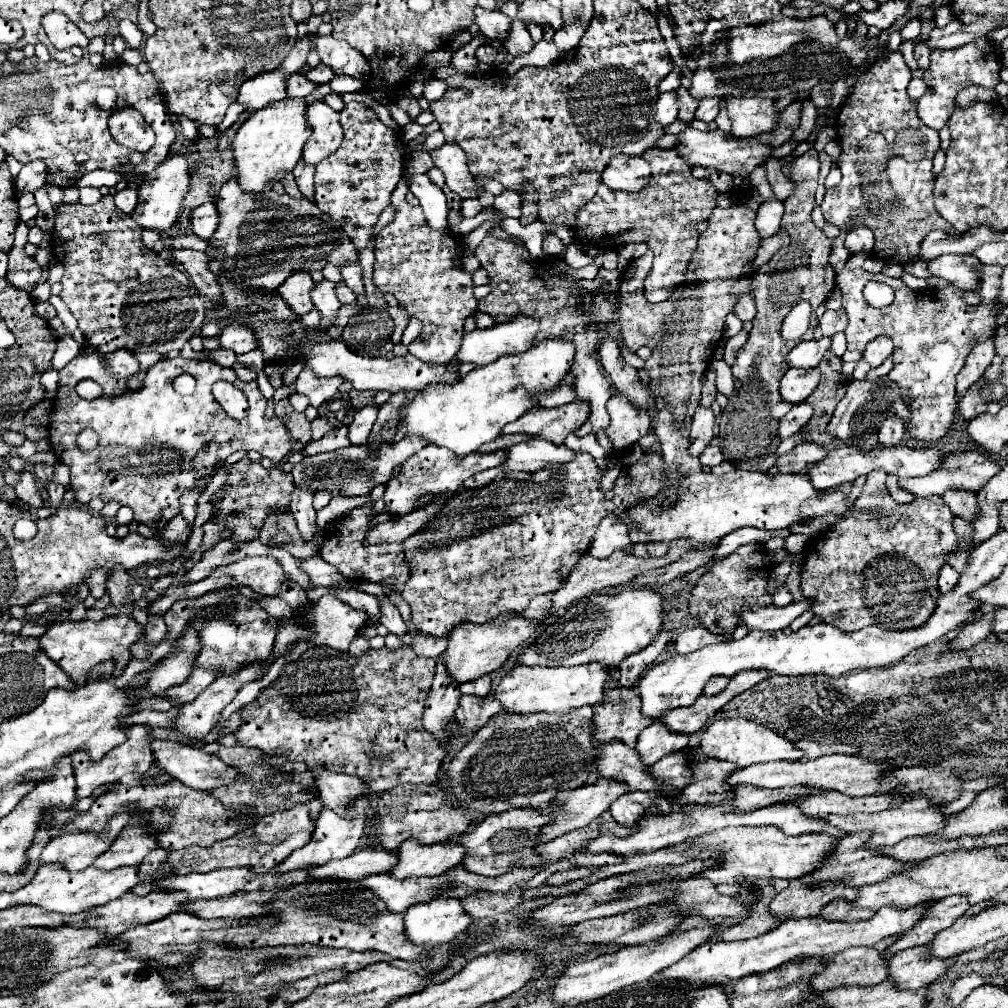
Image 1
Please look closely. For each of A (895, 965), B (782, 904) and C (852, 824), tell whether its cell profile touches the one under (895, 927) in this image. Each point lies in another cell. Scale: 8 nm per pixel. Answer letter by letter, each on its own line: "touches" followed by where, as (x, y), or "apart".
A: apart
B: touches (802, 917)
C: apart

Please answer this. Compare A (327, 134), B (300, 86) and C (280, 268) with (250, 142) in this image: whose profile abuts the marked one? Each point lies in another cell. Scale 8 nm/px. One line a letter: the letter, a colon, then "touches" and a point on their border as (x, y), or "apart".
A: touches (310, 132)
B: touches (295, 97)
C: touches (246, 191)

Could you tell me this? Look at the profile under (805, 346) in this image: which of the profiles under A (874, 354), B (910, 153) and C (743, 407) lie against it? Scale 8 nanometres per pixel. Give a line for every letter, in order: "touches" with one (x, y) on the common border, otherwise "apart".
A: apart
B: apart
C: touches (789, 352)

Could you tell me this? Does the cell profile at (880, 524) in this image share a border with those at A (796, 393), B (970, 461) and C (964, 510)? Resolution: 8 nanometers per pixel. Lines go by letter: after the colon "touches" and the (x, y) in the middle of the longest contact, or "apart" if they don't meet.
A: apart
B: touches (929, 495)
C: touches (948, 506)

